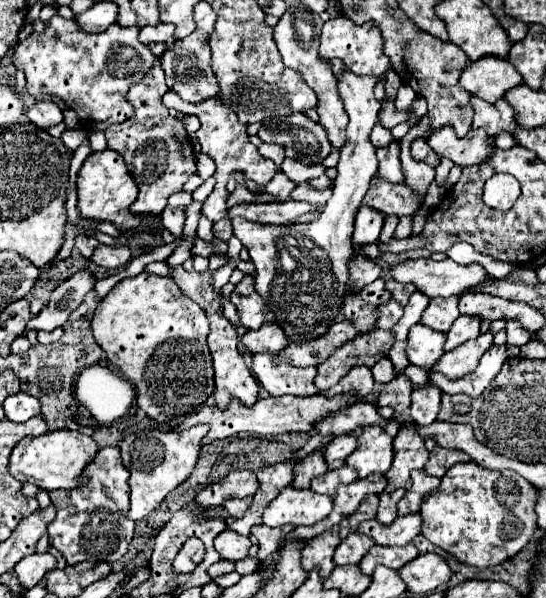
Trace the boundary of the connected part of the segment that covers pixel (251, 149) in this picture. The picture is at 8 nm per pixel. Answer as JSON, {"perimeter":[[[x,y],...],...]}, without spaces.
{"perimeter":[[[166,93],[164,95],[164,105],[168,109],[180,109],[182,115],[196,115],[200,119],[200,129],[196,133],[198,137],[198,143],[202,145],[202,153],[210,155],[216,163],[216,187],[214,191],[208,195],[208,199],[204,201],[202,205],[202,215],[206,215],[210,221],[220,221],[228,215],[228,205],[226,205],[226,199],[228,199],[228,191],[226,191],[226,183],[228,183],[228,177],[230,173],[234,171],[242,171],[246,177],[250,177],[252,181],[256,181],[258,185],[266,185],[278,171],[278,167],[264,159],[258,149],[248,141],[248,133],[246,133],[246,125],[238,121],[236,113],[226,107],[220,99],[212,99],[212,101],[202,101],[202,103],[184,103],[178,95],[174,93]]]}

